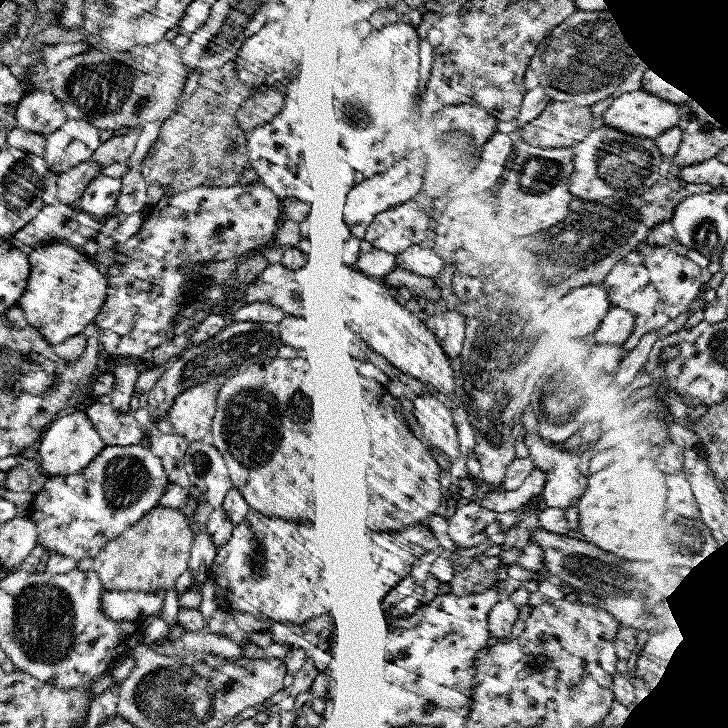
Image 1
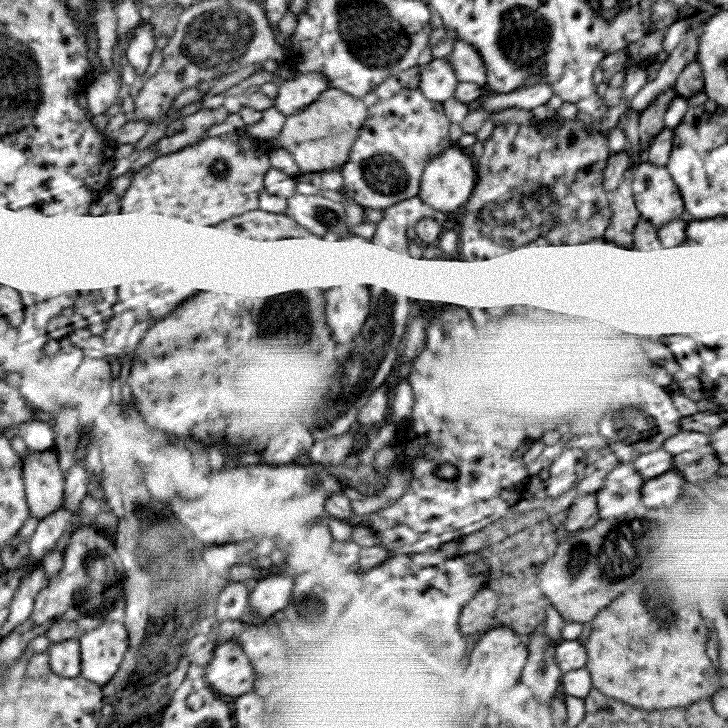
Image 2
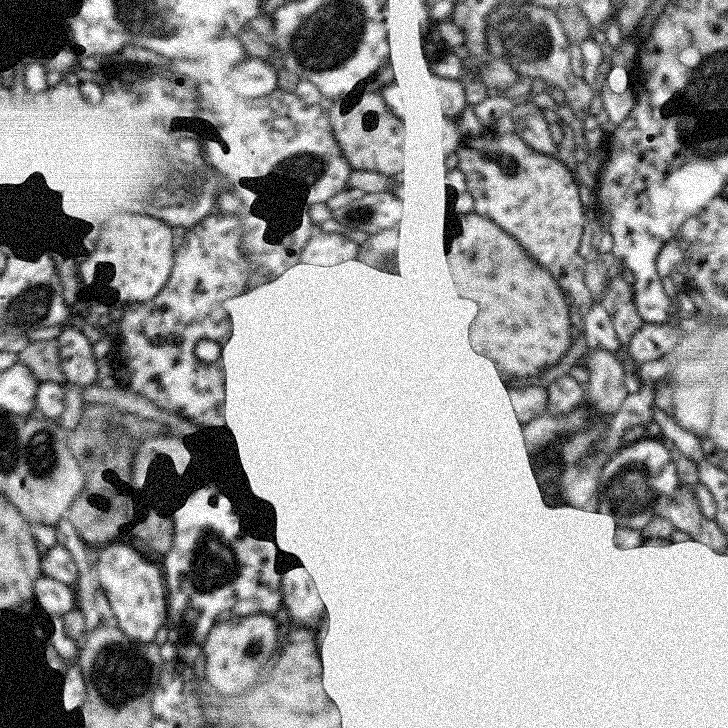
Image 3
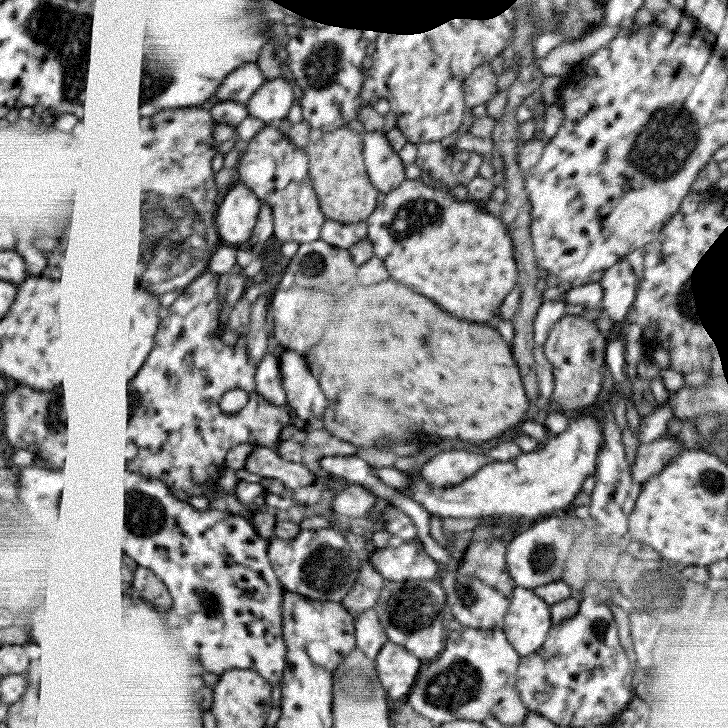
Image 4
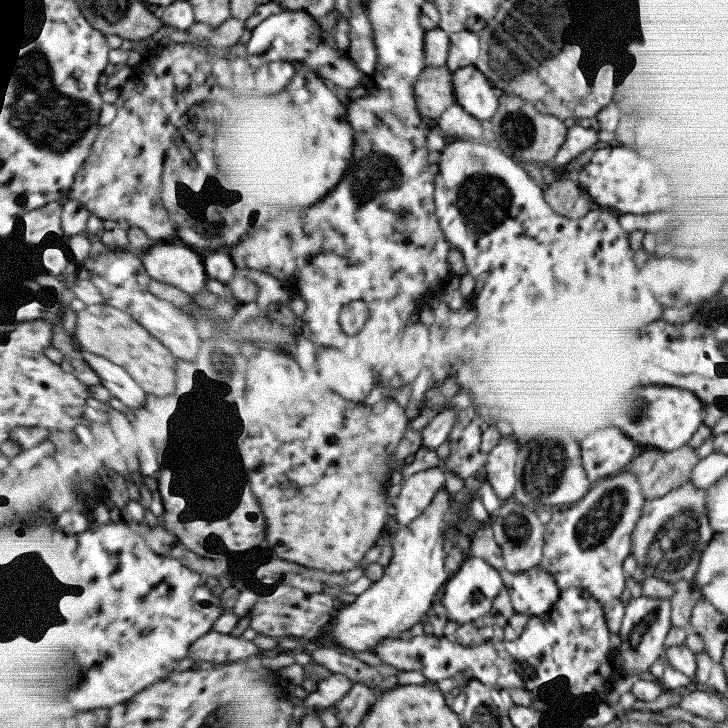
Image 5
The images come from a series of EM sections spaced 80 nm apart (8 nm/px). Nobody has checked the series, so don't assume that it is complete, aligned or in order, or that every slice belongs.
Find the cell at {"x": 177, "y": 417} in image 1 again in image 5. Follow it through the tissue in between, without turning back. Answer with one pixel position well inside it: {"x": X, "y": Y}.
{"x": 275, "y": 381}

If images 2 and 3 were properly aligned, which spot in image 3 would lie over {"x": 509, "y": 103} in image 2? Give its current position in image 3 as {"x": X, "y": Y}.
{"x": 166, "y": 66}

